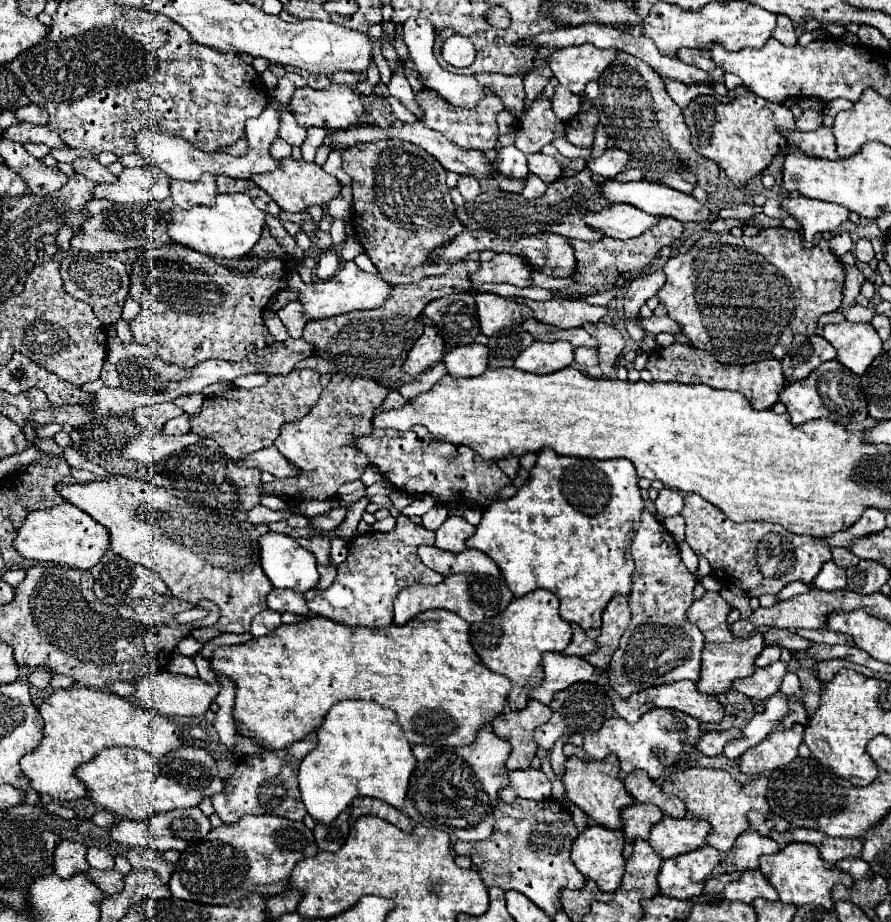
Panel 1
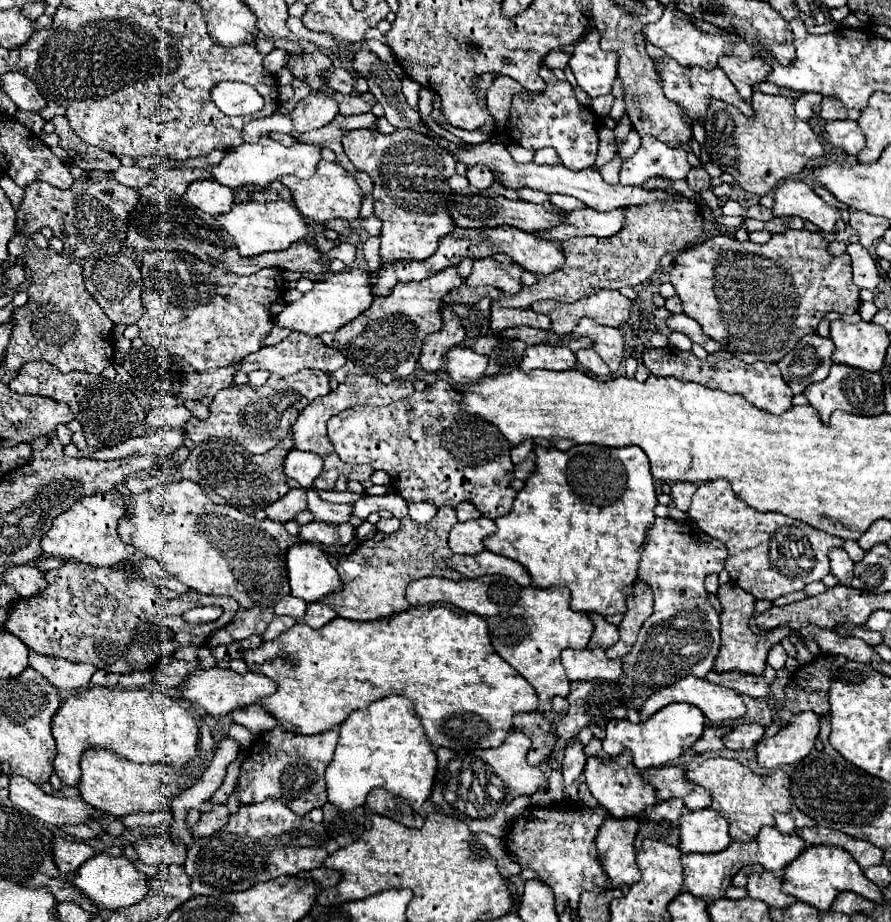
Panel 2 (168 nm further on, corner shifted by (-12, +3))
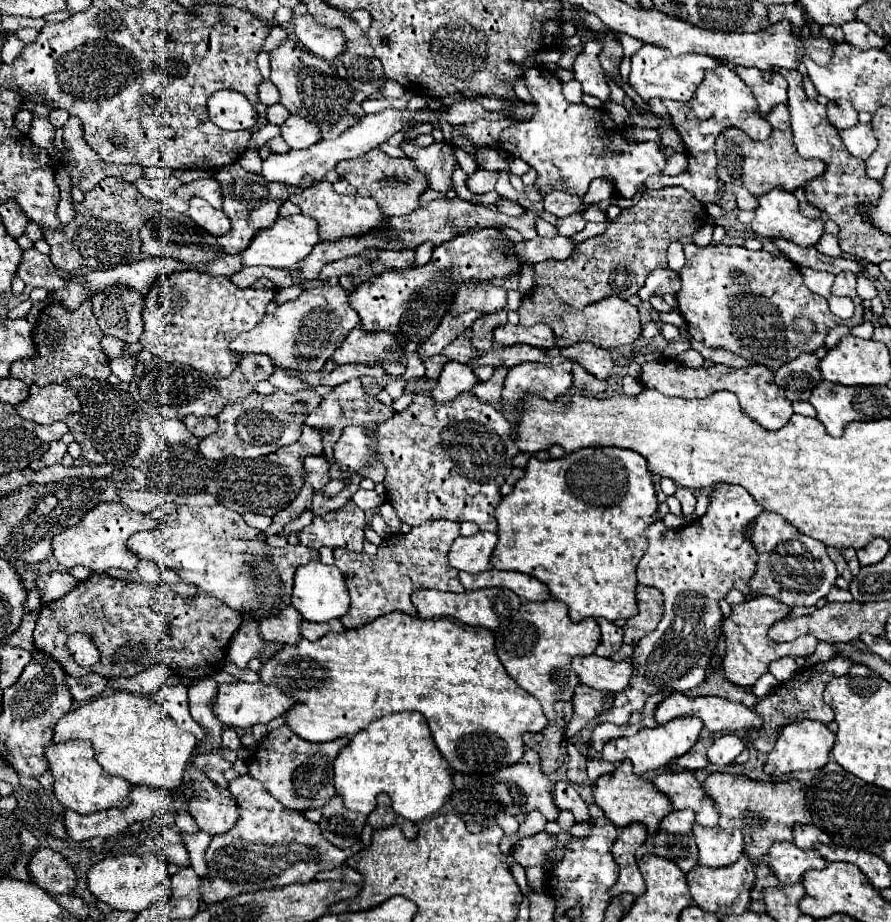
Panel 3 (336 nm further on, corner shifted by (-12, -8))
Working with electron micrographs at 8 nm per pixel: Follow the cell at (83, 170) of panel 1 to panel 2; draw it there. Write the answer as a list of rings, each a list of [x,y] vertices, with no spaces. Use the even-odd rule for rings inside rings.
[[[121,166],[119,170],[113,172],[117,182],[131,186],[131,188],[145,188],[153,184],[153,172],[149,168],[139,168],[139,166]]]

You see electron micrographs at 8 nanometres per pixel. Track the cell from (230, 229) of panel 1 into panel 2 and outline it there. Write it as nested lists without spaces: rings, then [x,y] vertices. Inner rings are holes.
[[[277,200],[277,202],[241,202],[233,204],[229,214],[217,216],[223,228],[233,236],[241,256],[257,256],[263,252],[279,252],[289,248],[295,242],[305,240],[309,234],[309,226],[305,216],[295,208],[293,202]]]

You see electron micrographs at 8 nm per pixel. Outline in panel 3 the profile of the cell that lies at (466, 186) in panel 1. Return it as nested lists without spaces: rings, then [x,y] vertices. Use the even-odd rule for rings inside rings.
[[[477,169],[467,179],[467,187],[475,195],[483,195],[483,193],[493,191],[495,183],[497,183],[497,171],[485,171],[485,169]]]

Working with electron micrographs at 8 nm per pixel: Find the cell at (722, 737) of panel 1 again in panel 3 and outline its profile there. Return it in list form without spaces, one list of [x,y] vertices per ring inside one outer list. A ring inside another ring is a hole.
[[[697,743],[687,755],[683,755],[683,757],[679,757],[677,759],[677,765],[679,767],[683,767],[683,769],[691,769],[691,771],[697,771],[697,769],[705,769],[709,763],[707,763],[707,749],[701,745],[701,743]]]

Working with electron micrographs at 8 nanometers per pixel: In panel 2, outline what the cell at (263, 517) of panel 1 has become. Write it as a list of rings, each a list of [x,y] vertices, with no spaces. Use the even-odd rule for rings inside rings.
[[[293,488],[287,492],[287,496],[279,498],[275,504],[267,506],[267,518],[277,522],[293,520],[301,510],[307,510],[307,494],[303,488]]]

